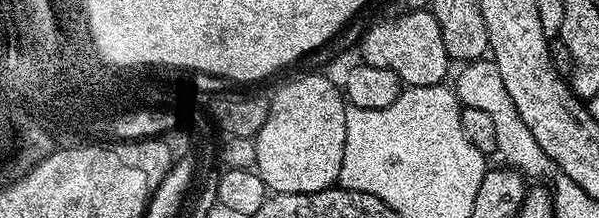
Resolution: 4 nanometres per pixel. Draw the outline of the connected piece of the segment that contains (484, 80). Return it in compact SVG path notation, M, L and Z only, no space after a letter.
M493 59L472 61L461 66L458 82L453 82L454 94L465 107L486 111L496 127L497 156L502 156L507 166L517 169L523 175L530 173L546 173L552 169L548 155L540 148L540 143L532 135L528 127L524 127L524 119L516 111L516 103L512 103L512 95L504 88L504 79L500 79L500 71Z

